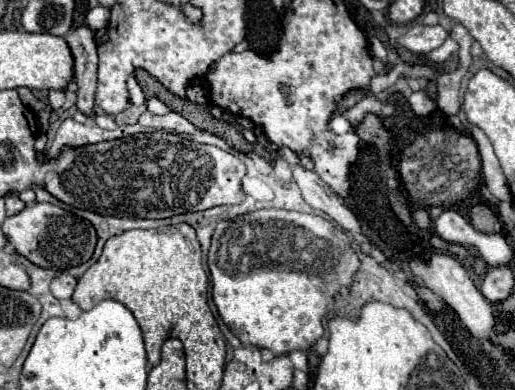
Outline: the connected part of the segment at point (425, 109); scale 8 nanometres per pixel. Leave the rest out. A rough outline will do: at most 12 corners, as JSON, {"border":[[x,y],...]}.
{"border":[[413,92],[409,104],[417,116],[429,116],[437,102]]}

